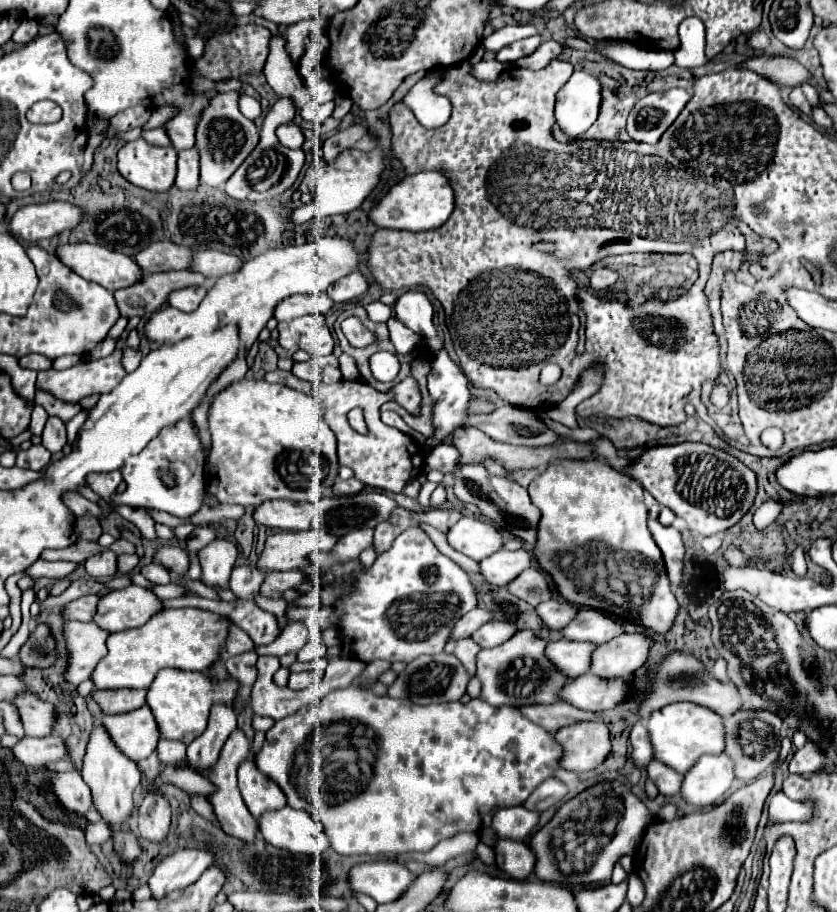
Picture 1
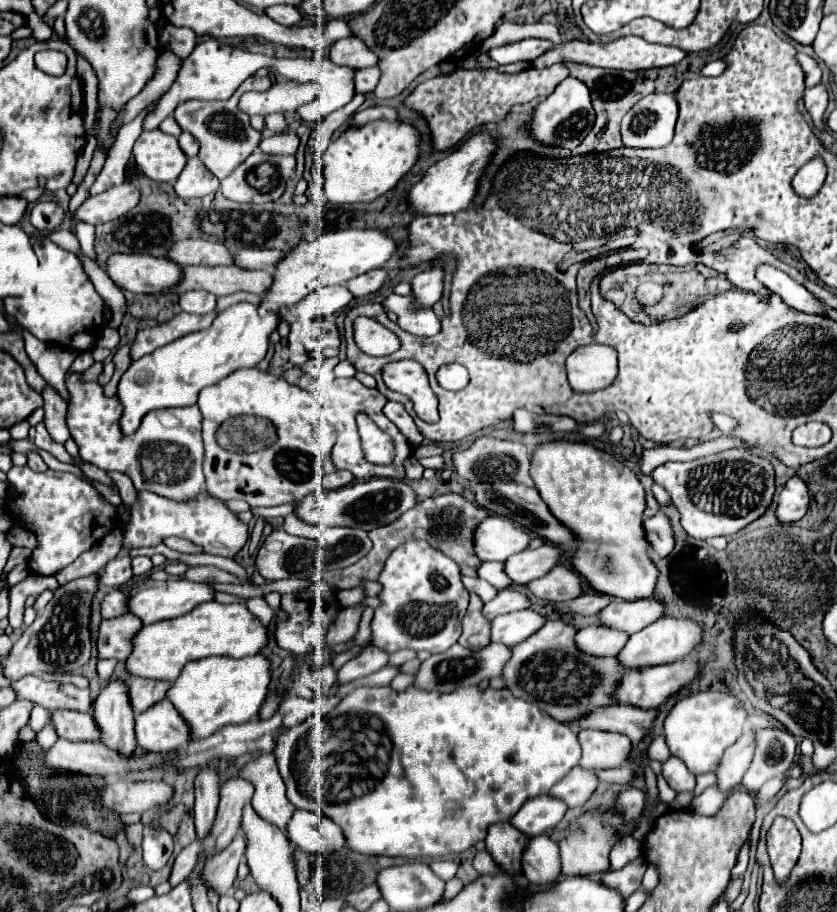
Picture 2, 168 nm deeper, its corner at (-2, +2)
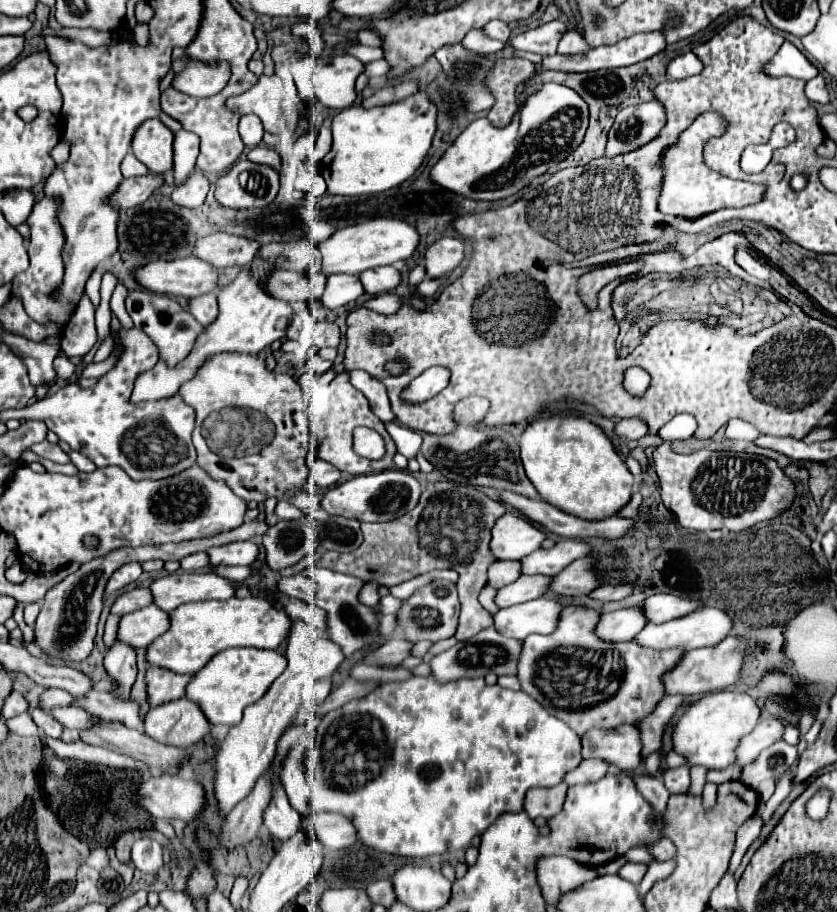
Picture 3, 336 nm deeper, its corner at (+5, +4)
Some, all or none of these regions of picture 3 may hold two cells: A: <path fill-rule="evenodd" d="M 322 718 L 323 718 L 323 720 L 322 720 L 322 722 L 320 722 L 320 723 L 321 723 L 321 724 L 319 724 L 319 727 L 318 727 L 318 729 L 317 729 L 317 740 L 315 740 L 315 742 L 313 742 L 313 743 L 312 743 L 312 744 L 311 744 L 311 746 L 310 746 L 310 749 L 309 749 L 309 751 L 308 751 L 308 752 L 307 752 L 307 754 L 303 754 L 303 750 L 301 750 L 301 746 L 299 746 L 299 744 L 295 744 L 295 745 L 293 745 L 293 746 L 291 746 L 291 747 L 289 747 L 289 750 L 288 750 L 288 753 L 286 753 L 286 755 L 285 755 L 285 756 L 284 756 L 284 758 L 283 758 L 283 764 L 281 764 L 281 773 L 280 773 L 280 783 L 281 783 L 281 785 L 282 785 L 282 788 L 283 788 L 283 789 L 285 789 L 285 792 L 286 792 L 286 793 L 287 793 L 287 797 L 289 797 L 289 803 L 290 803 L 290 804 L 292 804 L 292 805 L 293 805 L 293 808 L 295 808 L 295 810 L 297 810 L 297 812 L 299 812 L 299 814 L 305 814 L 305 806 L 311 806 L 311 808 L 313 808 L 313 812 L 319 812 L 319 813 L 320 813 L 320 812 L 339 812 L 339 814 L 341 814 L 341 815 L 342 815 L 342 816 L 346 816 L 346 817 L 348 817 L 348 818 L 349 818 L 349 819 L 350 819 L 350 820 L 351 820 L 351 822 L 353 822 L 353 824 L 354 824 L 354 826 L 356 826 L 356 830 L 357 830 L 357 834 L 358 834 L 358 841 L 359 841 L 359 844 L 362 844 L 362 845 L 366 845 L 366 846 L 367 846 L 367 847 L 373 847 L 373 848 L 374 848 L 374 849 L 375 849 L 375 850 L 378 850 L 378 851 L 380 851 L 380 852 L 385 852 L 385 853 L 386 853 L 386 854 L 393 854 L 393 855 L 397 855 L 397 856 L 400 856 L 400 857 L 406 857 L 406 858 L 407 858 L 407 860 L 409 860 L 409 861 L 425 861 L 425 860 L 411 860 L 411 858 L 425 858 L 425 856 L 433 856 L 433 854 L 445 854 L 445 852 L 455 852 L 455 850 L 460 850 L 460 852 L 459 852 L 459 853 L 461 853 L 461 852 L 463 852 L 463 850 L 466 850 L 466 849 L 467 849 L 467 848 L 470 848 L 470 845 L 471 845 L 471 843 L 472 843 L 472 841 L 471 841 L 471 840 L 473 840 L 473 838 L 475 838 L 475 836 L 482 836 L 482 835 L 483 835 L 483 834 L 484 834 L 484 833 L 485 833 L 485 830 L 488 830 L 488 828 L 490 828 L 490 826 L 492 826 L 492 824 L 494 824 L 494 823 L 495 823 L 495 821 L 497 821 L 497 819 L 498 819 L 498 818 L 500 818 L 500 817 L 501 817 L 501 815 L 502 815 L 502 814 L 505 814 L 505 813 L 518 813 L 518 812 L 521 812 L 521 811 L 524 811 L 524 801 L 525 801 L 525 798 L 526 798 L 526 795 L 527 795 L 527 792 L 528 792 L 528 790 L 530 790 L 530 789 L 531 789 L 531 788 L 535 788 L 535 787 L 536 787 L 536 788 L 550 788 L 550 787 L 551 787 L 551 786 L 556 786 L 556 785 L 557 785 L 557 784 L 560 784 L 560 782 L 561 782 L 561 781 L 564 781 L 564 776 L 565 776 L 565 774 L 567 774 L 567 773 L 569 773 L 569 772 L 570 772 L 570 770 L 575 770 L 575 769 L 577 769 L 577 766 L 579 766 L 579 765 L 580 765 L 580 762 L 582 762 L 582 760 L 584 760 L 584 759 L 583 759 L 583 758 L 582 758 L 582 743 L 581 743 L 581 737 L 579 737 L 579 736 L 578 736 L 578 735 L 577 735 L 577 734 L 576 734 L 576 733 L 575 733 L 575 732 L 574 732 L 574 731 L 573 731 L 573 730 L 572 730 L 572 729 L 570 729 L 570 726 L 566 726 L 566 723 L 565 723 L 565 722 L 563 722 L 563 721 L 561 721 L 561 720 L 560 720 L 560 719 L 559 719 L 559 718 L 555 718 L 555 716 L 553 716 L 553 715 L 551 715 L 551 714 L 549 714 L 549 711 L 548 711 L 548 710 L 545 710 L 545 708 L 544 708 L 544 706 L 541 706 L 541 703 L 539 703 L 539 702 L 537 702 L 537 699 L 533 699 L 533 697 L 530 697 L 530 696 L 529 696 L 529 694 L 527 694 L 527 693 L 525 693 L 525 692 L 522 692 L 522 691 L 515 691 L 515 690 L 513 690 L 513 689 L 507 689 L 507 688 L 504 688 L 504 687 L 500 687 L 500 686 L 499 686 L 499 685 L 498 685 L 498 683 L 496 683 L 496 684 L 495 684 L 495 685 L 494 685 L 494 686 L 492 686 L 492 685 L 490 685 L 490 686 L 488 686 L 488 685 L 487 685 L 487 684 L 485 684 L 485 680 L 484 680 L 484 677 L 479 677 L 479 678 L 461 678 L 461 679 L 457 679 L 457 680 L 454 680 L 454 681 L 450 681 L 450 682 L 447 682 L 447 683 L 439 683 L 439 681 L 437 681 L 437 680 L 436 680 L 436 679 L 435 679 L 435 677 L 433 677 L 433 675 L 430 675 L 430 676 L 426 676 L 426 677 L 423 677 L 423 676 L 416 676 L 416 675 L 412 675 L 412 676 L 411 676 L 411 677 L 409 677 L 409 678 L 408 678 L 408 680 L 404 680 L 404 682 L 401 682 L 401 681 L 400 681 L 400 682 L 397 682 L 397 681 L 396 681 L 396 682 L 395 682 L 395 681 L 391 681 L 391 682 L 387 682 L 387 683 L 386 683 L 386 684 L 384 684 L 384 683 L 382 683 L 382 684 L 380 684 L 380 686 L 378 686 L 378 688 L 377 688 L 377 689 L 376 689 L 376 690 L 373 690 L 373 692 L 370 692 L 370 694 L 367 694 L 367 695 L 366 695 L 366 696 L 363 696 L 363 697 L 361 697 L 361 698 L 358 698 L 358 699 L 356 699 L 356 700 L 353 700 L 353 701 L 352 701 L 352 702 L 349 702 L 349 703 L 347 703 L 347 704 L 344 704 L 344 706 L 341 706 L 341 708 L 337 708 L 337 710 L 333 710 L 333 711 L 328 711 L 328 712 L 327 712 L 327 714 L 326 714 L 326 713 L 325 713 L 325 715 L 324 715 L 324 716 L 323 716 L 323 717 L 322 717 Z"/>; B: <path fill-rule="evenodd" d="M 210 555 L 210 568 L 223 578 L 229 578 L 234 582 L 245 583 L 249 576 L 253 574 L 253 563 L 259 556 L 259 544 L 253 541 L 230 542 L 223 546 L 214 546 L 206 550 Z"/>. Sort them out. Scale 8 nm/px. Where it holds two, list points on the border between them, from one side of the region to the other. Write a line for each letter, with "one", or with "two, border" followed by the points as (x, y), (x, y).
A: one
B: two, border (250, 567), (248, 565), (217, 565), (212, 569)

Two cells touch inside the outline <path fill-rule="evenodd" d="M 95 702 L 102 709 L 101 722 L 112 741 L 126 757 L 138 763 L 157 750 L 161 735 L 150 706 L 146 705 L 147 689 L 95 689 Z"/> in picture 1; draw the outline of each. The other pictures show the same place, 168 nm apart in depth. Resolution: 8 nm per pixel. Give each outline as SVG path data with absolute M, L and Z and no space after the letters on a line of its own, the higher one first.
M95 689L93 694L103 715L116 715L145 706L147 689Z
M150 706L132 712L102 715L101 722L126 757L138 763L157 750L161 735Z

